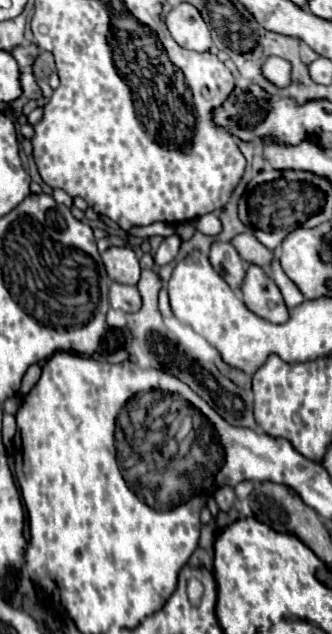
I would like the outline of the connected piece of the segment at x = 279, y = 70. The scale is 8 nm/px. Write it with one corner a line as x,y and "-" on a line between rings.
268,56
262,64
262,76
278,88
288,88
292,84
292,64
280,56

